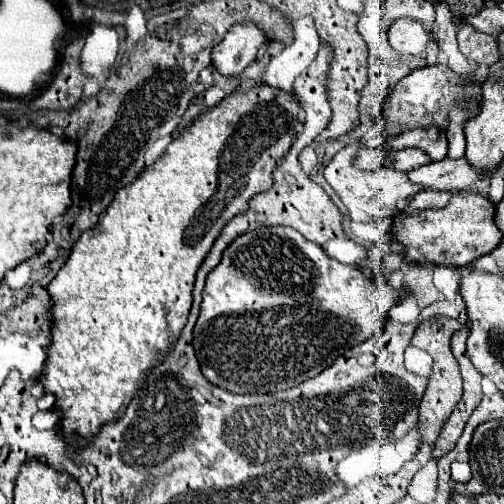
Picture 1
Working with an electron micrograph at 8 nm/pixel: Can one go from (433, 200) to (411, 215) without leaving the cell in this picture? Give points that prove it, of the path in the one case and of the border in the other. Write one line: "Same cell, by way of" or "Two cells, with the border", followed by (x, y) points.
Same cell, by way of (412, 206)

